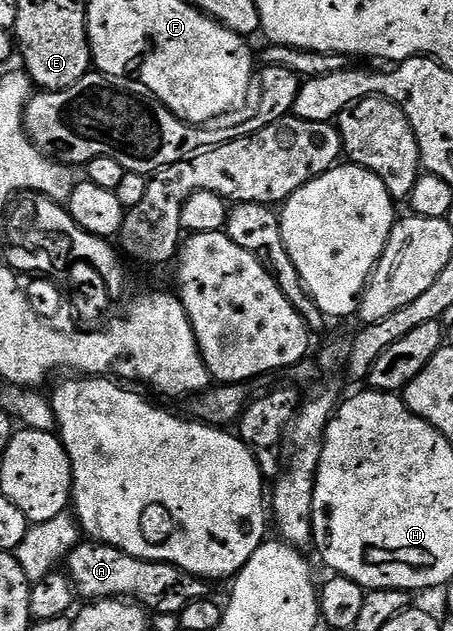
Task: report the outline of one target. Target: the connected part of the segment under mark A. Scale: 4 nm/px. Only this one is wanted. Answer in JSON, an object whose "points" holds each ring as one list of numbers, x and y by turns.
{"points":[[84,540,66,555,66,573,75,593,84,600,122,598,135,600,149,612,179,615,186,604,209,597,209,583,190,572,165,562,144,562,124,550,106,546,96,540]]}

